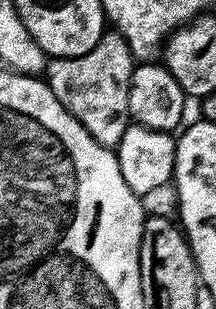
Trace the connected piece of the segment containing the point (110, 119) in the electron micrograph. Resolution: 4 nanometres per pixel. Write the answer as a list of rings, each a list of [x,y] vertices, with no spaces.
[[[106,30],[87,54],[50,59],[45,72],[55,98],[63,102],[65,109],[82,124],[87,134],[104,148],[116,149],[131,123],[129,91],[134,67],[135,61],[125,39],[117,32]]]

